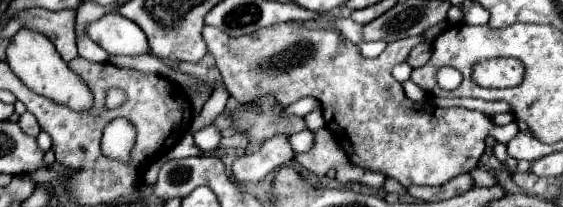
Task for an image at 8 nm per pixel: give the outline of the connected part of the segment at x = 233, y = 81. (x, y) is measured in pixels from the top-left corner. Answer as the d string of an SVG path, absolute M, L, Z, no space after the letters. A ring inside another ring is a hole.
M284 22L238 38L232 38L226 32L220 32L218 28L206 24L202 28L202 36L208 46L208 52L216 58L216 66L224 78L230 96L246 104L260 98L264 92L270 92L276 96L276 102L280 106L290 106L304 94L316 98L322 106L326 128L332 132L332 138L342 146L348 160L360 168L380 172L386 178L394 178L404 188L442 186L448 180L456 178L456 174L470 172L478 164L486 148L486 136L494 136L498 138L498 142L508 144L518 134L516 122L496 126L488 116L476 110L438 108L430 102L410 102L406 98L402 84L392 76L392 68L398 62L404 62L416 44L424 42L422 36L392 42L374 60L362 58L358 48L350 40L340 36L330 22Z

